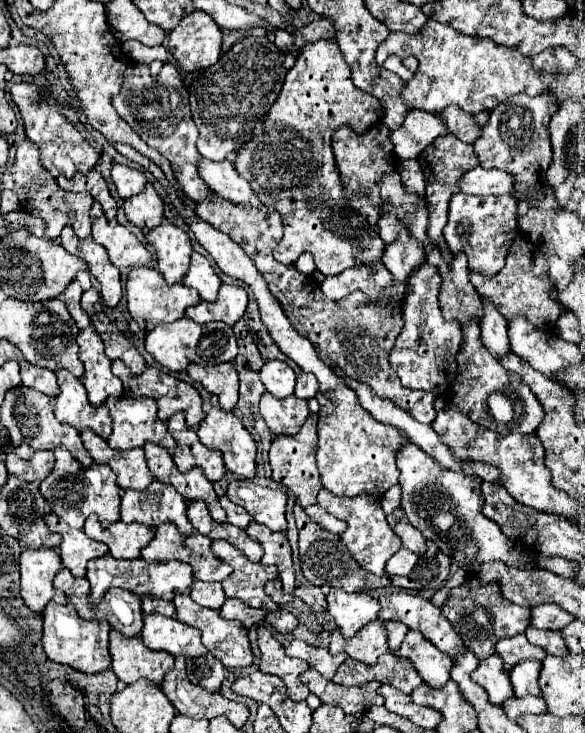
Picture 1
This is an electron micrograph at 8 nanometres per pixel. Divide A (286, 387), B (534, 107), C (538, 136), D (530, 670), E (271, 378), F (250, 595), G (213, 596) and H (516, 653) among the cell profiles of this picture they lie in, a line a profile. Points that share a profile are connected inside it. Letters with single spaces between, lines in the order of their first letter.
A E
B C
D
F
G
H

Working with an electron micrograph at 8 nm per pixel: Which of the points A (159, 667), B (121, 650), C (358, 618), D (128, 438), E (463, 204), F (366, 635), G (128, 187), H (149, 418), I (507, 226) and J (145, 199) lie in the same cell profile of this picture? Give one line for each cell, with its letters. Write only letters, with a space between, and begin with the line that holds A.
A B
C
D H
E I
F
G
J

